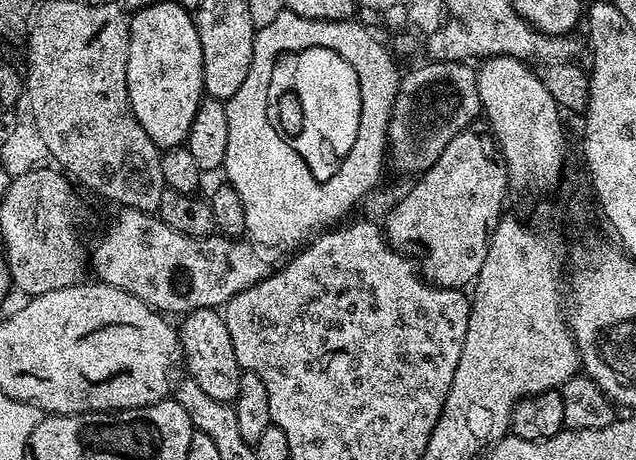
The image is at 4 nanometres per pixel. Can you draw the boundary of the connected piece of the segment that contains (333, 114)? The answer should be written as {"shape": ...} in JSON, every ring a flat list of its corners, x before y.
{"shape":[[309,51,309,55,301,55,297,86,301,87,301,99,305,99,309,116,323,125,329,143,341,151,349,151,353,131,357,131,357,79,353,79,353,71,337,55,329,55,329,51]]}

